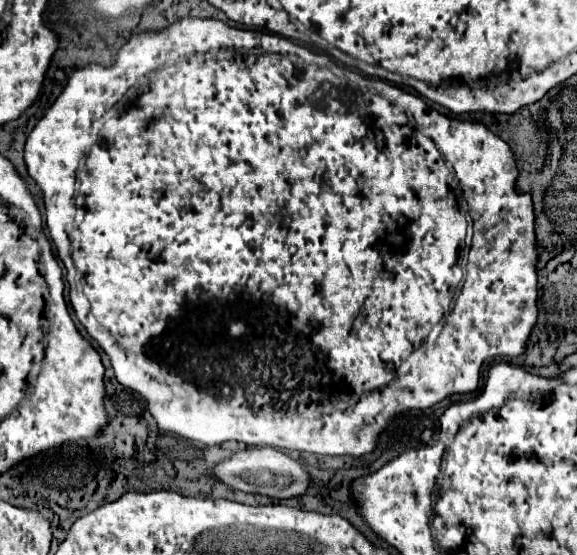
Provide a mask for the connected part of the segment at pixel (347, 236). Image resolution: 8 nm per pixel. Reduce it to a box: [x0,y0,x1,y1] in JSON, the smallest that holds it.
[25,18,537,456]

